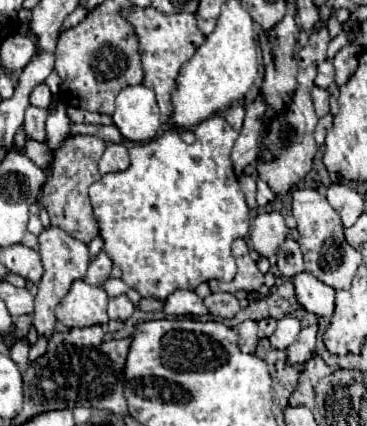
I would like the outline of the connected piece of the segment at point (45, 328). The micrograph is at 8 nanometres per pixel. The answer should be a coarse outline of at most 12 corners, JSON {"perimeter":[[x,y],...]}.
{"perimeter":[[60,228],[40,236],[44,276],[34,326],[50,338],[56,306],[84,280],[88,246]]}

